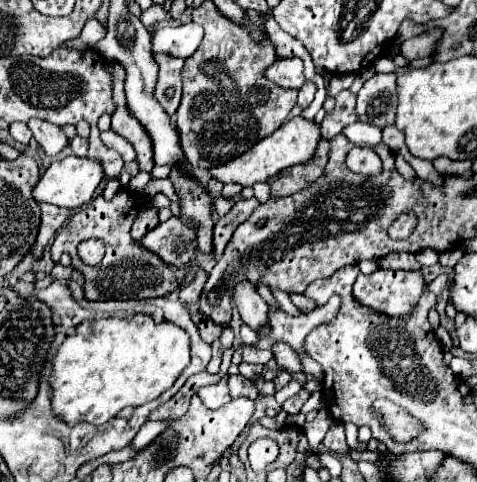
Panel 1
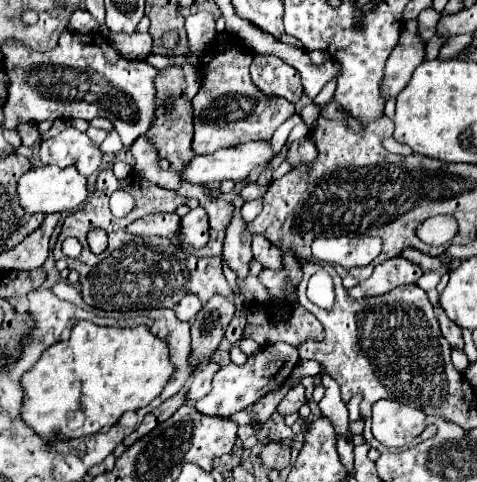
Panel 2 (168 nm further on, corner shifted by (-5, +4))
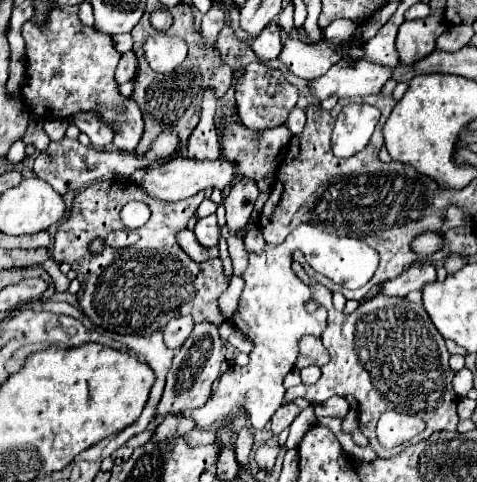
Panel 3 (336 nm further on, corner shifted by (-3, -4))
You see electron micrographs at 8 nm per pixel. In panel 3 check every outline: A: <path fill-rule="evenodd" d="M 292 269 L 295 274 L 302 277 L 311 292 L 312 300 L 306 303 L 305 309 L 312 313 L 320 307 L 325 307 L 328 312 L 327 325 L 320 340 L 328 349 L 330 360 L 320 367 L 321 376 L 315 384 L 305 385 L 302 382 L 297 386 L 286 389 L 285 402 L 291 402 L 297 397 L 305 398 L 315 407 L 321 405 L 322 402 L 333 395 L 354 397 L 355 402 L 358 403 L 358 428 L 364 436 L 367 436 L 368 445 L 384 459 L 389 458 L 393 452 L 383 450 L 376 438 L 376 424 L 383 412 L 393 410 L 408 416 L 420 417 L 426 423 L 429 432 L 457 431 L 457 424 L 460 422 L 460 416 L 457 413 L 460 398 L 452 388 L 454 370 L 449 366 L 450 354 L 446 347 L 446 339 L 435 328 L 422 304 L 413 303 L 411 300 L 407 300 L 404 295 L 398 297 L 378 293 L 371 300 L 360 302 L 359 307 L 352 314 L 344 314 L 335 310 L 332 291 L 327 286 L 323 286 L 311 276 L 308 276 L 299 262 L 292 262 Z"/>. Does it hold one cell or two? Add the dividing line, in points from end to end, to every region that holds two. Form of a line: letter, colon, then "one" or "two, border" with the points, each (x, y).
A: one

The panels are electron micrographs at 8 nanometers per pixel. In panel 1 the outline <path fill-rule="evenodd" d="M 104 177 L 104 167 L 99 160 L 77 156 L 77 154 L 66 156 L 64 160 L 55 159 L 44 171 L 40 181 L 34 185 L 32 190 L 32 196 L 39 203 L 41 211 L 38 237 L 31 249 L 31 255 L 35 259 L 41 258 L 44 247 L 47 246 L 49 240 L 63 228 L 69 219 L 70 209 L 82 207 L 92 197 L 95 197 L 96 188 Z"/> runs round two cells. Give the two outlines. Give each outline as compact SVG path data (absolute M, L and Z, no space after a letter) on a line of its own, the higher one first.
M66 156L64 160L55 159L44 171L38 184L34 185L32 196L38 203L48 203L67 209L79 208L95 197L96 188L105 177L104 167L93 158Z
M39 203L41 211L41 223L39 225L38 237L31 249L31 255L35 259L41 258L44 247L49 240L57 235L58 231L69 219L70 209L58 207L48 203Z

